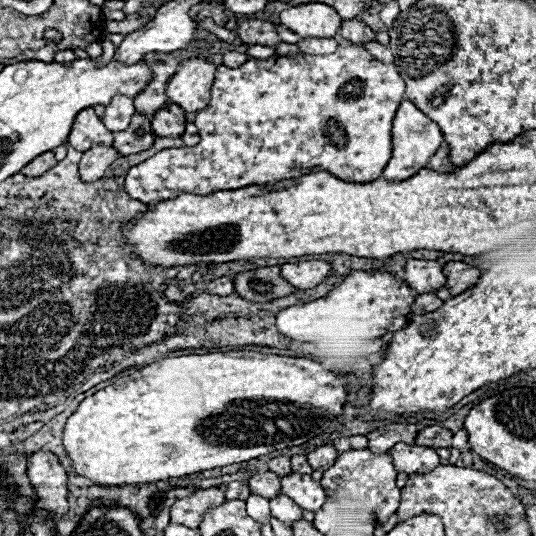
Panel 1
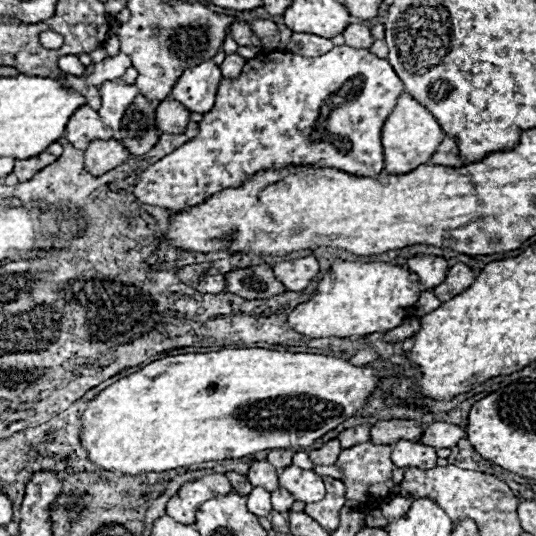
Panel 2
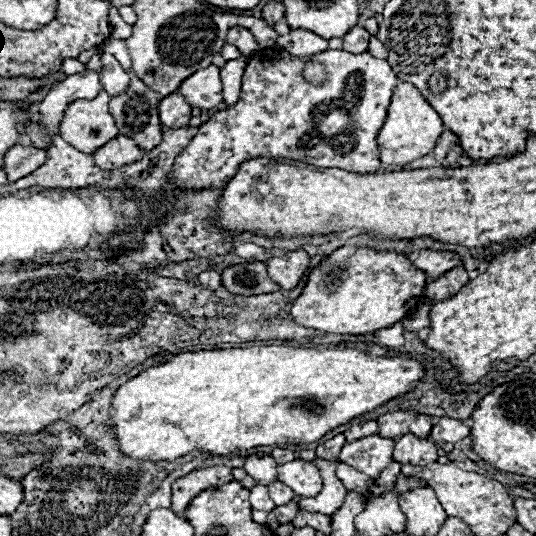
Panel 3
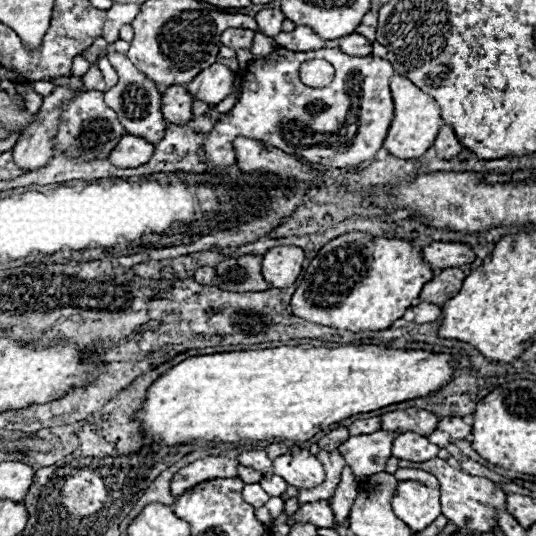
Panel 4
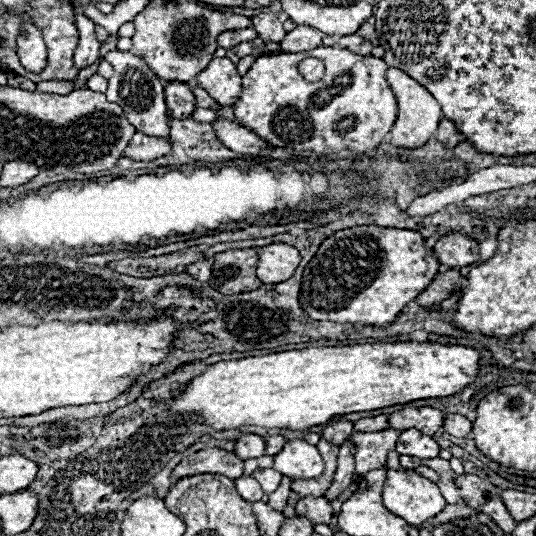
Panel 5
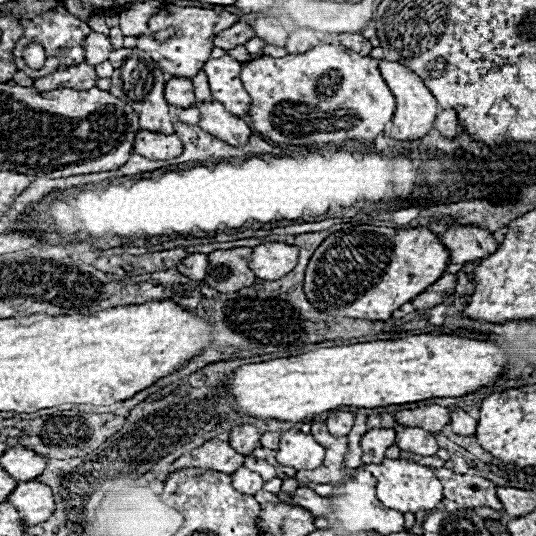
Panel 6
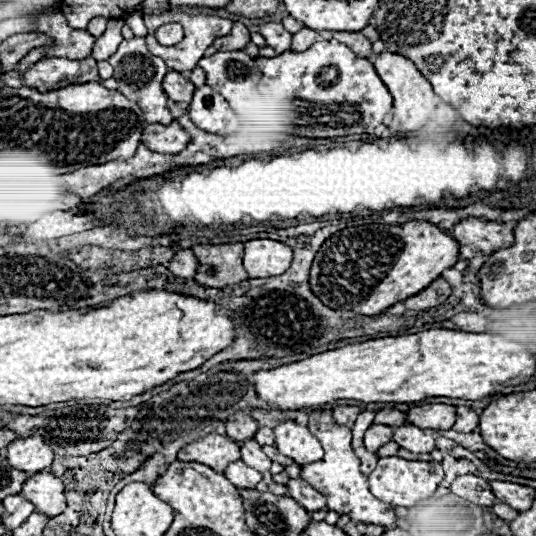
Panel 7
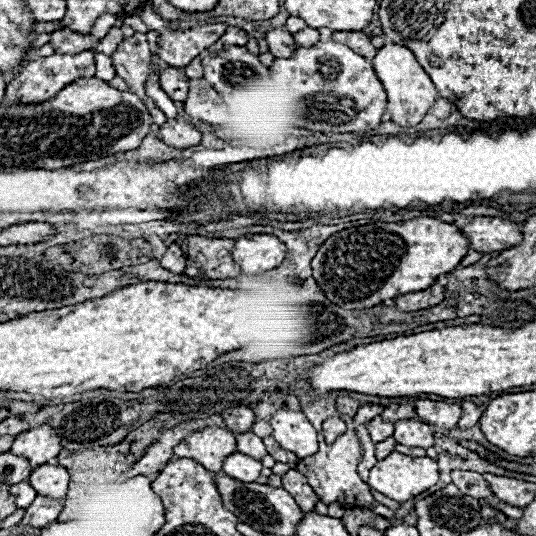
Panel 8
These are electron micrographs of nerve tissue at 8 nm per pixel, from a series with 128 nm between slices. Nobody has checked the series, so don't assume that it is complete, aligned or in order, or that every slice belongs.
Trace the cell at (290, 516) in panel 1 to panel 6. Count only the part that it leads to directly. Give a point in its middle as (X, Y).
(266, 470)

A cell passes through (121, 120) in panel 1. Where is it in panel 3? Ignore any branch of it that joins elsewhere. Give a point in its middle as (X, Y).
(115, 81)

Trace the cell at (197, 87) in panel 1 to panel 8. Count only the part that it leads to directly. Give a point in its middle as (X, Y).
(238, 76)

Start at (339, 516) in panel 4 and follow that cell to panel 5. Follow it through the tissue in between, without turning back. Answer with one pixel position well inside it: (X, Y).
(343, 478)

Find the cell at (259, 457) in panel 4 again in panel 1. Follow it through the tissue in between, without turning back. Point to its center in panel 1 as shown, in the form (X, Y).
(268, 484)

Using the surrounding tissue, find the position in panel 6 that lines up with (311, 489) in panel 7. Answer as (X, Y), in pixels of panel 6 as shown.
(311, 489)

